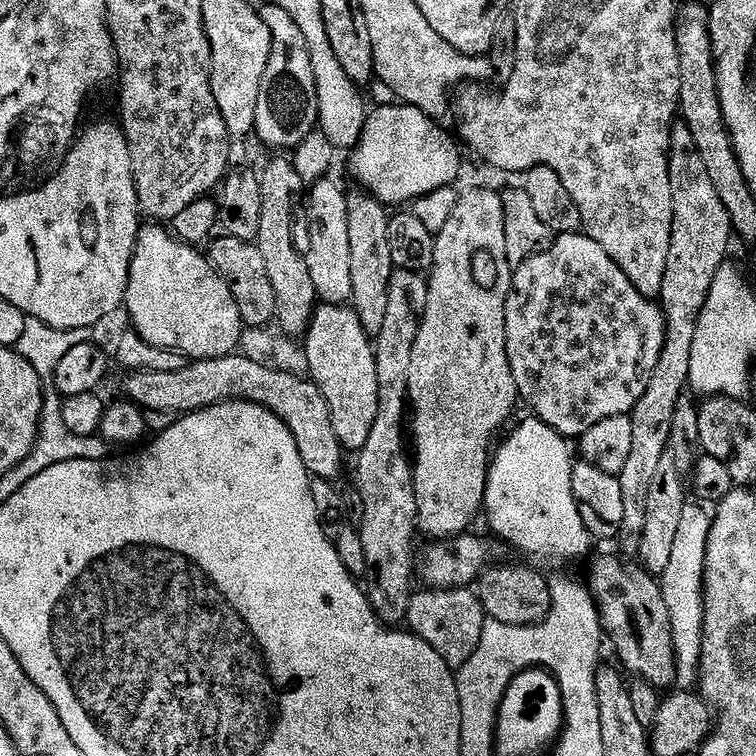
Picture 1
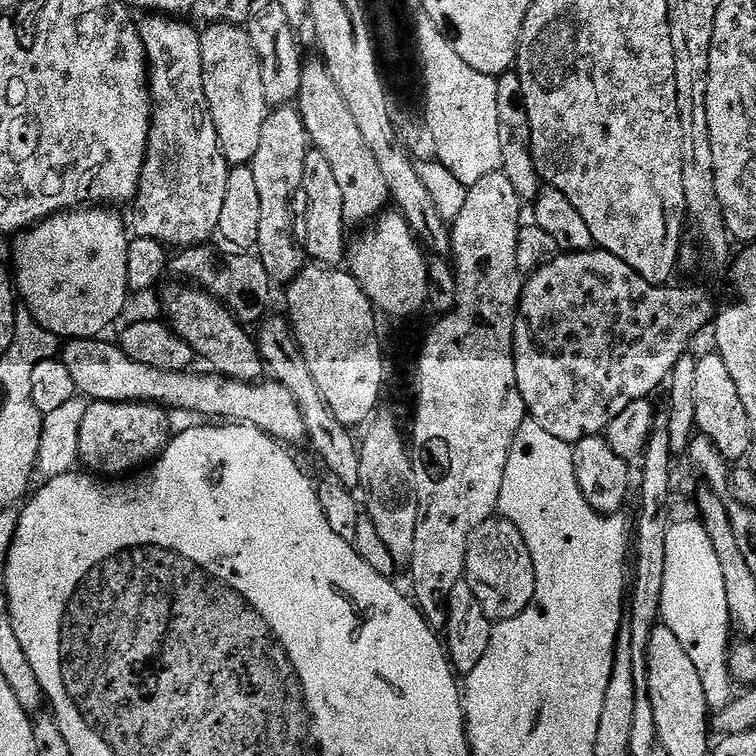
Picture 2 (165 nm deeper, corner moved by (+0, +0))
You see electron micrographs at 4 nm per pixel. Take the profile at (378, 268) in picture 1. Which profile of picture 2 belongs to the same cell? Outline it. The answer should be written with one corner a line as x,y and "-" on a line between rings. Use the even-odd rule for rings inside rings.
319,59
312,60
309,64
307,61
301,67
298,107
308,131
311,147
326,154
326,159
334,170
334,178
342,190
345,221
349,225
363,225
379,216
385,211
390,200
382,170
378,170
374,154
370,154
358,125
346,107
346,101
343,100
342,94
338,94
338,86
334,86
334,78
330,78
328,67

